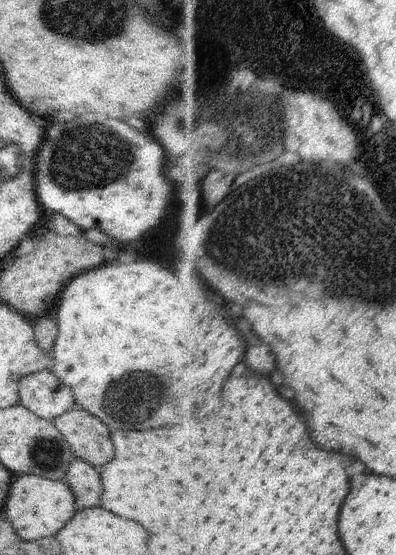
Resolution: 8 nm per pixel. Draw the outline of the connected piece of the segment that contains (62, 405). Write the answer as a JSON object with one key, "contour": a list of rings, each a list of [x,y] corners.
{"contour":[[[49,368],[20,380],[18,404],[49,422],[77,407],[72,388],[63,384]]]}

